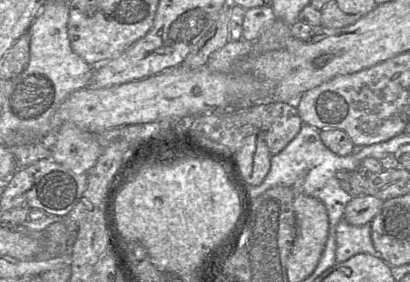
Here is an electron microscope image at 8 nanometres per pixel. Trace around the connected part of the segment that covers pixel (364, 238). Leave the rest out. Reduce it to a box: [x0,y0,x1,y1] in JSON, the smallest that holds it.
[336,219,381,263]

